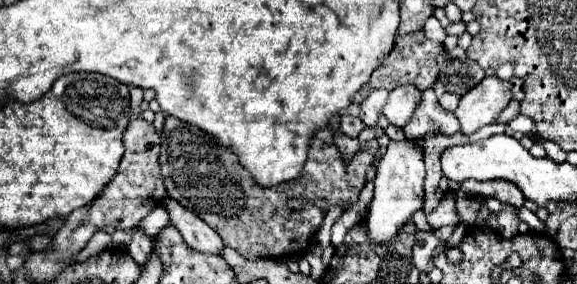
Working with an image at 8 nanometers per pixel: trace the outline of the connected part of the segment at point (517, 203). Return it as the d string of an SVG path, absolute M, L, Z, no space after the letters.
M464 181L460 185L462 193L480 193L486 197L496 197L498 201L502 201L504 205L512 205L512 207L522 207L524 205L524 195L520 193L520 189L516 189L516 185L508 183L508 181Z

